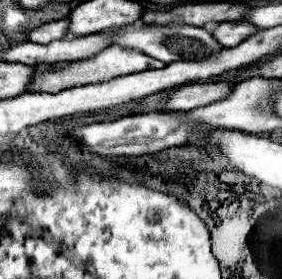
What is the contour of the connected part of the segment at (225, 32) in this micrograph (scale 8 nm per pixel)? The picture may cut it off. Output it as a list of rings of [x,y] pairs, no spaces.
[[[239,20],[239,22],[221,22],[221,24],[217,24],[217,28],[211,34],[221,46],[231,48],[255,32],[257,32],[257,28]]]

